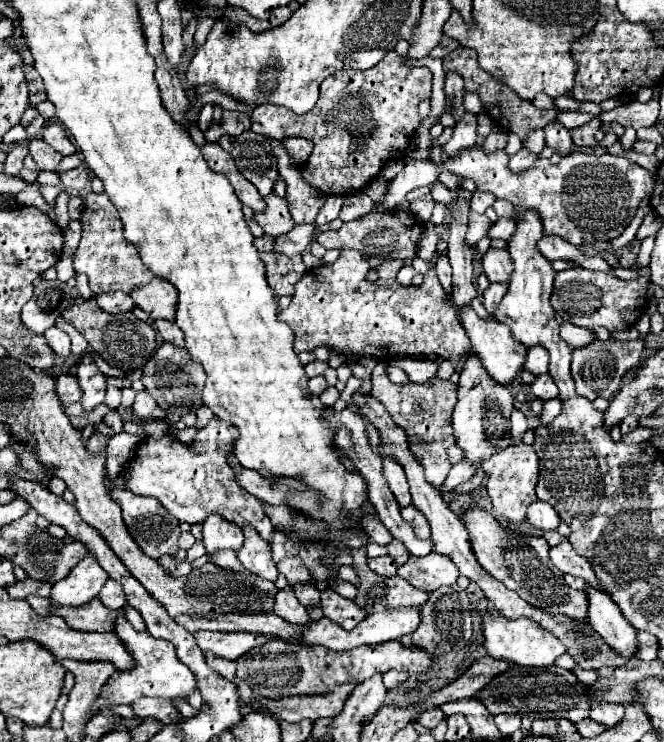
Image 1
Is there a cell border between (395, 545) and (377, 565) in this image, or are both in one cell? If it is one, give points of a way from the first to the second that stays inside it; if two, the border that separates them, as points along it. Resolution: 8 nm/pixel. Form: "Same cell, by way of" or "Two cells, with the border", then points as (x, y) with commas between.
Two cells, with the border (387, 555), (391, 556), (396, 561), (396, 564), (399, 567)

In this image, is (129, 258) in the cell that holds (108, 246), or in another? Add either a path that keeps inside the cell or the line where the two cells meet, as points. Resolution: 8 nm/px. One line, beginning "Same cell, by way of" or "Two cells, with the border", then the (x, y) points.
Same cell, by way of (119, 250)

